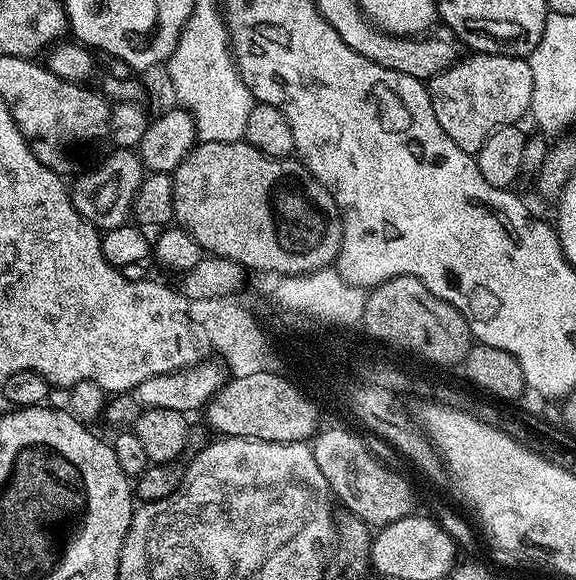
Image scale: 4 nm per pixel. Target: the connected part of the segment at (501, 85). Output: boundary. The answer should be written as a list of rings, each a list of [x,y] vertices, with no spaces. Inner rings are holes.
[[[478,52],[469,57],[458,59],[456,63],[440,72],[428,81],[429,101],[435,110],[435,118],[439,118],[439,126],[464,152],[476,154],[483,146],[485,139],[497,128],[508,128],[516,125],[517,120],[526,119],[531,106],[532,78],[528,59],[519,56],[499,56],[491,53]]]

